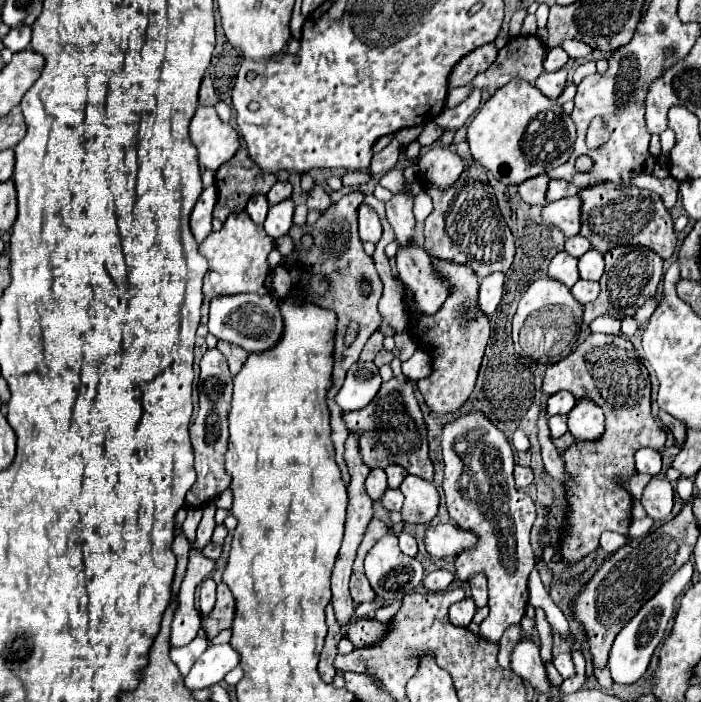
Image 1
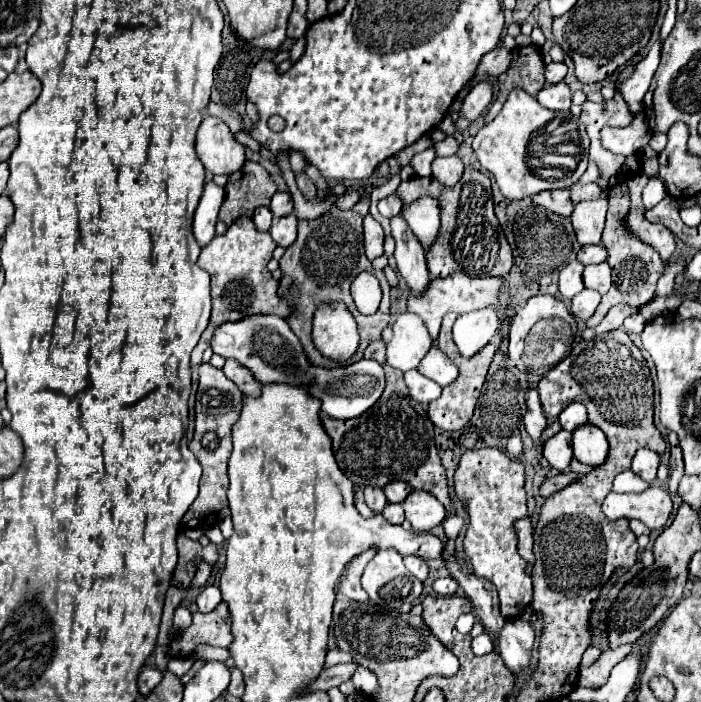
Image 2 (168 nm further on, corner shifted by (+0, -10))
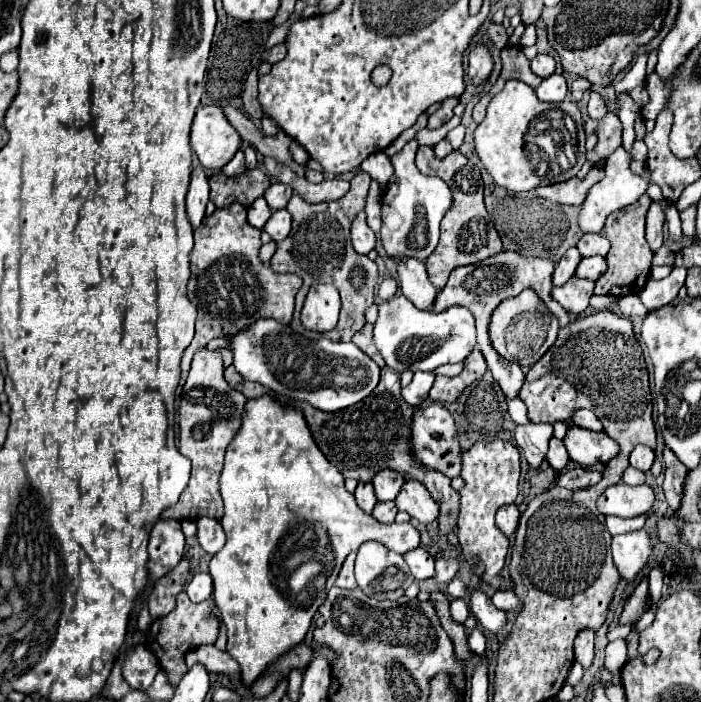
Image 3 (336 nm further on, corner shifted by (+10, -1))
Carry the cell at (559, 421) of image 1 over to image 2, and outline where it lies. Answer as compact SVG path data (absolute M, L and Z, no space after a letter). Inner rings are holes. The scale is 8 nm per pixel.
M562 430L556 436L552 436L544 446L542 446L542 454L544 458L550 462L552 468L556 468L558 472L564 472L570 462L574 460L574 452L572 452L572 434Z

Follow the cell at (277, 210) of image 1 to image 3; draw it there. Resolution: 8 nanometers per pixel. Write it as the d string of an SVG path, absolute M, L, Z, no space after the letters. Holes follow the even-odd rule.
M278 209L272 211L268 223L264 225L264 231L274 239L274 241L282 241L286 239L286 235L290 233L290 225L292 225L292 217L286 209Z

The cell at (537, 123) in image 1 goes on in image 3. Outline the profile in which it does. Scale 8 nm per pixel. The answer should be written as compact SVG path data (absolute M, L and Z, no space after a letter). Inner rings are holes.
M514 79L506 81L504 89L490 101L484 121L474 131L474 145L476 145L476 153L478 153L480 161L484 163L486 171L492 175L496 185L500 185L508 191L520 193L520 191L530 191L538 185L550 185L550 183L564 181L564 179L570 179L576 175L578 167L584 163L584 157L574 159L574 163L568 163L568 165L574 165L574 167L570 167L570 171L566 171L566 167L562 167L560 173L554 173L550 167L548 153L542 151L532 141L528 141L528 137L526 137L526 131L534 125L534 121L538 121L538 117L546 115L546 111L554 111L554 107L550 107L550 103L538 101L532 87L528 87L522 81L514 81ZM542 161L548 163L548 167L544 171L540 171Z

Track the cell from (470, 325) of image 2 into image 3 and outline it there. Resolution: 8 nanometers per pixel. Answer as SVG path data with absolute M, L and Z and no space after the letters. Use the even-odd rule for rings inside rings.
M396 295L380 305L380 315L374 323L374 345L386 365L398 373L404 369L434 371L438 365L464 361L476 347L474 315L466 307L450 307L442 313L420 311L404 295Z

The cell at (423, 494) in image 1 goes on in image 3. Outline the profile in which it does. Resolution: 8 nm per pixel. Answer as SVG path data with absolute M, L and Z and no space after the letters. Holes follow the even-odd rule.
M406 481L398 497L394 499L398 511L406 511L410 517L428 525L438 517L438 505L420 481Z

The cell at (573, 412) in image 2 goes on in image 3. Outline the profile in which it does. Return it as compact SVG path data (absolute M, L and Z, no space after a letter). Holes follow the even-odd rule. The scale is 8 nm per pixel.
M576 409L572 413L572 423L578 425L578 427L588 427L588 429L594 429L594 431L602 431L602 425L598 423L598 417L592 413L592 411L586 411L586 409Z

